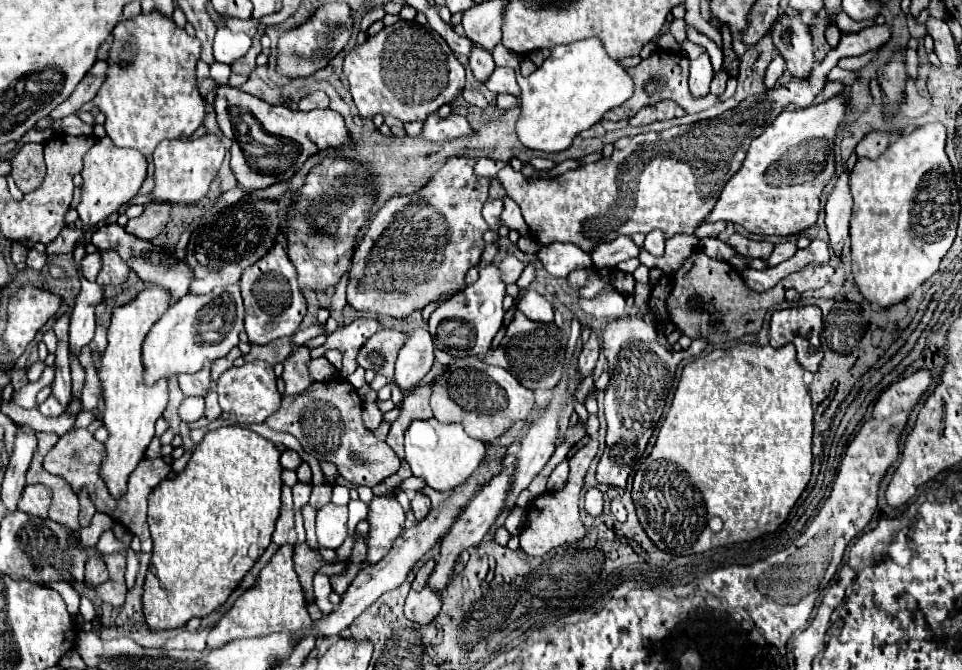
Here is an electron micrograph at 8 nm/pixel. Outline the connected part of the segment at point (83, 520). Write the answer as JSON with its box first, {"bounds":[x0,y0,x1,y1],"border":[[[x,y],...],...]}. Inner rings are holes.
{"bounds":[79,489,95,527],"border":[[[85,489],[79,491],[79,505],[81,505],[81,511],[79,511],[79,523],[81,523],[81,527],[87,527],[87,525],[91,523],[91,517],[95,515],[95,507],[91,507],[91,501],[87,499]]]}

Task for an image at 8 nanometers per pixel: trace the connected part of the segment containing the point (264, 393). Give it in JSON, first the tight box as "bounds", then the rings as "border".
{"bounds":[217,361,281,425],"border":[[[253,361],[253,363],[245,363],[243,367],[227,369],[217,379],[217,395],[219,395],[221,409],[229,413],[233,419],[237,419],[237,423],[241,425],[263,423],[281,405],[281,395],[275,385],[273,367],[265,361]]]}

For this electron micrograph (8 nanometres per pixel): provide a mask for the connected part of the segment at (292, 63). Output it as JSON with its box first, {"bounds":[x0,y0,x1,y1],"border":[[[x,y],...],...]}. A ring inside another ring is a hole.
{"bounds":[277,3,353,79],"border":[[[325,3],[305,23],[285,31],[277,41],[277,73],[287,79],[309,77],[327,67],[331,59],[347,45],[353,31],[353,13],[347,3]]]}

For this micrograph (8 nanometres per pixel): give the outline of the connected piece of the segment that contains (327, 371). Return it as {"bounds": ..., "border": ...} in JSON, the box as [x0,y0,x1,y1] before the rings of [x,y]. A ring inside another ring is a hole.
{"bounds":[309,357,337,381],"border":[[[325,357],[311,359],[309,371],[311,371],[311,377],[317,379],[317,381],[329,381],[329,379],[333,379],[337,375],[337,369]]]}

